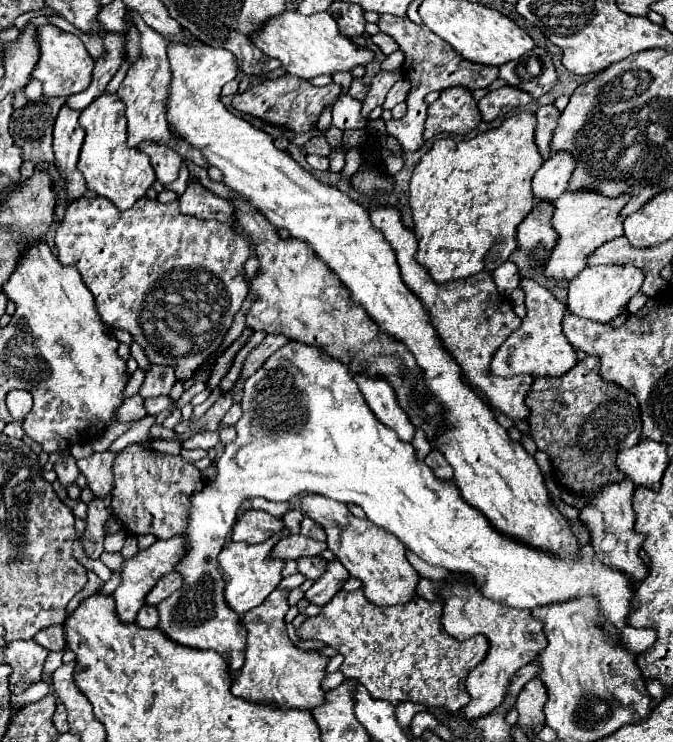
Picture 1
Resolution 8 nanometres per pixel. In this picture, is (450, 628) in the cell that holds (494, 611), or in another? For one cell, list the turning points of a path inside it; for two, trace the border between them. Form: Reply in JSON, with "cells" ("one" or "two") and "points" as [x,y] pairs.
{"cells":"one","points":[[470,629]]}

